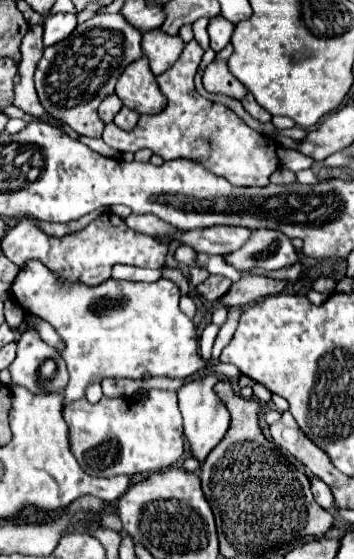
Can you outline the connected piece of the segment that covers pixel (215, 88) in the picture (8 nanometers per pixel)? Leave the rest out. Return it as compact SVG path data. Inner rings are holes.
M228 44L222 52L216 54L214 62L204 70L202 82L204 82L204 88L212 94L224 94L224 96L242 100L248 90L234 76L230 76L230 70L226 66L230 54L232 54L232 46Z

